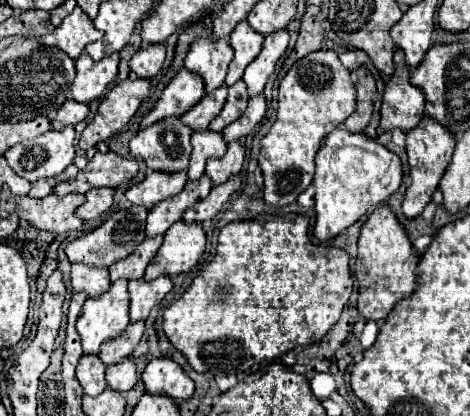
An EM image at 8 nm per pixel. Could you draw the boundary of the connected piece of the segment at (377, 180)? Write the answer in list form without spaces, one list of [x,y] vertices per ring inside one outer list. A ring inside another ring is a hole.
[[[344,126],[332,130],[316,154],[316,174],[312,182],[316,188],[314,238],[318,242],[336,238],[364,214],[386,202],[400,188],[400,182],[402,162],[394,152],[386,150],[366,134],[348,132]]]

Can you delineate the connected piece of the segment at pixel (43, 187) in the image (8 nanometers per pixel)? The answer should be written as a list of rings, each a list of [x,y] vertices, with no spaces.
[[[54,176],[54,178],[46,178],[46,180],[38,180],[32,184],[32,190],[30,190],[30,196],[32,198],[42,198],[42,196],[48,196],[54,188],[54,184],[58,184],[62,180],[62,176]]]

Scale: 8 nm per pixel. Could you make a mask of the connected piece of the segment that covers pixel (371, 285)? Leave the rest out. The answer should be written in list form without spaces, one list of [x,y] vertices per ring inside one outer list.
[[[378,206],[360,230],[358,238],[358,258],[356,258],[356,278],[360,284],[358,312],[366,320],[380,322],[392,308],[410,296],[416,288],[416,268],[418,256],[412,252],[412,242],[406,236],[404,226],[398,222],[388,206]]]

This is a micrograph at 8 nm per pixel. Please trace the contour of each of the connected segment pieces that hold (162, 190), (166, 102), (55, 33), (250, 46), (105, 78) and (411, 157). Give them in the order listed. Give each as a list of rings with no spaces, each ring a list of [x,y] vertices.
[[[186,168],[184,172],[148,172],[146,178],[138,184],[132,184],[124,196],[132,204],[144,204],[152,208],[154,204],[178,194],[184,188],[186,180]]]
[[[180,68],[180,72],[168,82],[164,92],[160,94],[160,100],[154,104],[154,108],[142,118],[140,128],[152,126],[154,122],[168,116],[182,116],[204,94],[204,82],[200,80],[200,76],[188,72],[188,68]]]
[[[76,6],[60,26],[56,26],[50,34],[40,36],[38,42],[44,46],[56,46],[76,60],[76,56],[80,56],[90,42],[96,42],[102,36],[104,34],[94,28],[92,20],[82,12],[82,8]]]
[[[244,18],[240,22],[240,26],[236,26],[232,30],[232,36],[230,36],[230,44],[234,48],[234,58],[232,58],[232,64],[228,66],[228,74],[226,74],[226,84],[234,84],[236,80],[242,78],[244,74],[244,68],[260,54],[260,48],[262,48],[262,40],[264,36],[260,36],[250,24],[248,20]]]
[[[118,52],[104,56],[100,62],[94,62],[88,54],[82,54],[76,64],[76,80],[72,82],[72,98],[78,102],[92,102],[104,94],[108,84],[118,74]]]
[[[422,118],[422,122],[406,134],[406,154],[408,154],[408,166],[410,166],[410,186],[406,190],[406,198],[402,202],[402,214],[406,218],[418,218],[424,210],[424,206],[430,202],[434,190],[438,188],[440,178],[444,176],[446,168],[448,168],[448,160],[452,160],[452,152],[454,152],[454,136],[450,136],[450,132],[438,124],[432,118]]]

